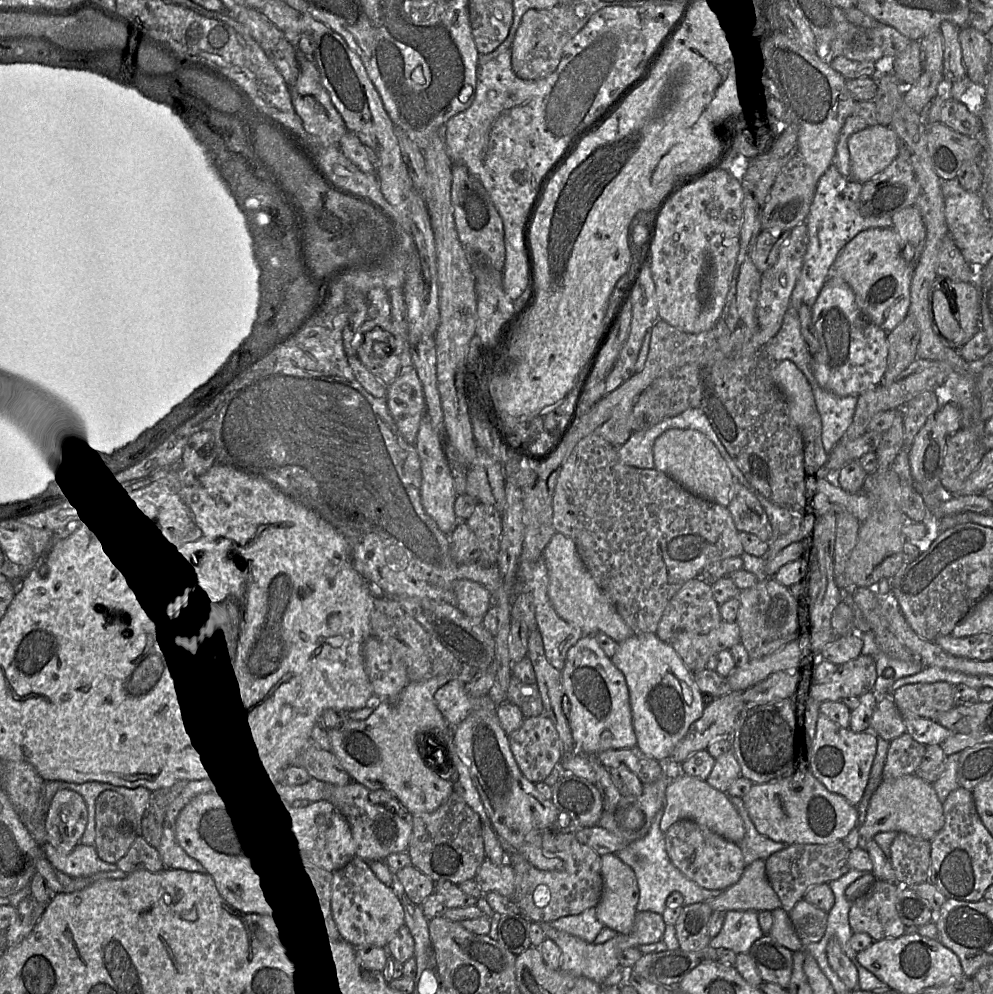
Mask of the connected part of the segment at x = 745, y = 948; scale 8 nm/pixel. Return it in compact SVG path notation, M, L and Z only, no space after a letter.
M728 911L721 931L709 941L714 949L725 948L738 953L748 953L751 945L764 935L758 922L758 912Z

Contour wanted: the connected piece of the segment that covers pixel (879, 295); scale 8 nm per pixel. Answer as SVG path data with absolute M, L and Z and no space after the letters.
M894 227L870 228L857 234L841 250L831 268L831 276L846 282L866 318L890 333L909 313L915 269L912 259L913 249L903 243Z

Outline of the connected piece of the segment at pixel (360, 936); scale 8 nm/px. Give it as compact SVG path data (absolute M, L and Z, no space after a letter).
M355 857L345 867L332 873L331 904L342 939L354 947L386 947L399 928L404 925L403 906L391 887L382 883L369 864Z

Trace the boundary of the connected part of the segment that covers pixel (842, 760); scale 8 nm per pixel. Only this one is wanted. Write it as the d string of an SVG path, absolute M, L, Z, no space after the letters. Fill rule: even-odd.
M823 714L819 715L816 736L810 751L809 771L830 791L857 807L862 800L877 752L877 735L853 732Z

